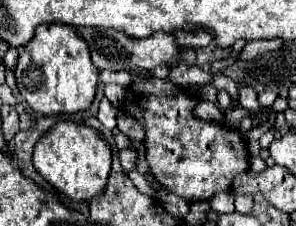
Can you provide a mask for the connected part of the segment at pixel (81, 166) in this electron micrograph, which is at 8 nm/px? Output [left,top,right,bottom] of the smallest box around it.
[34,122,112,202]

